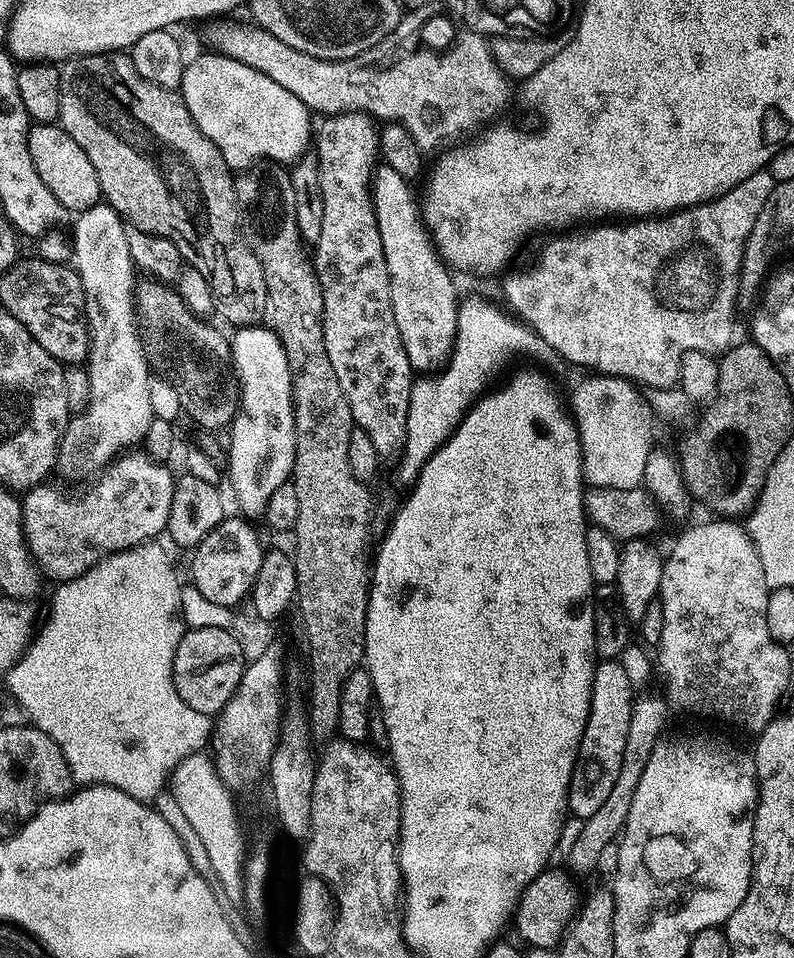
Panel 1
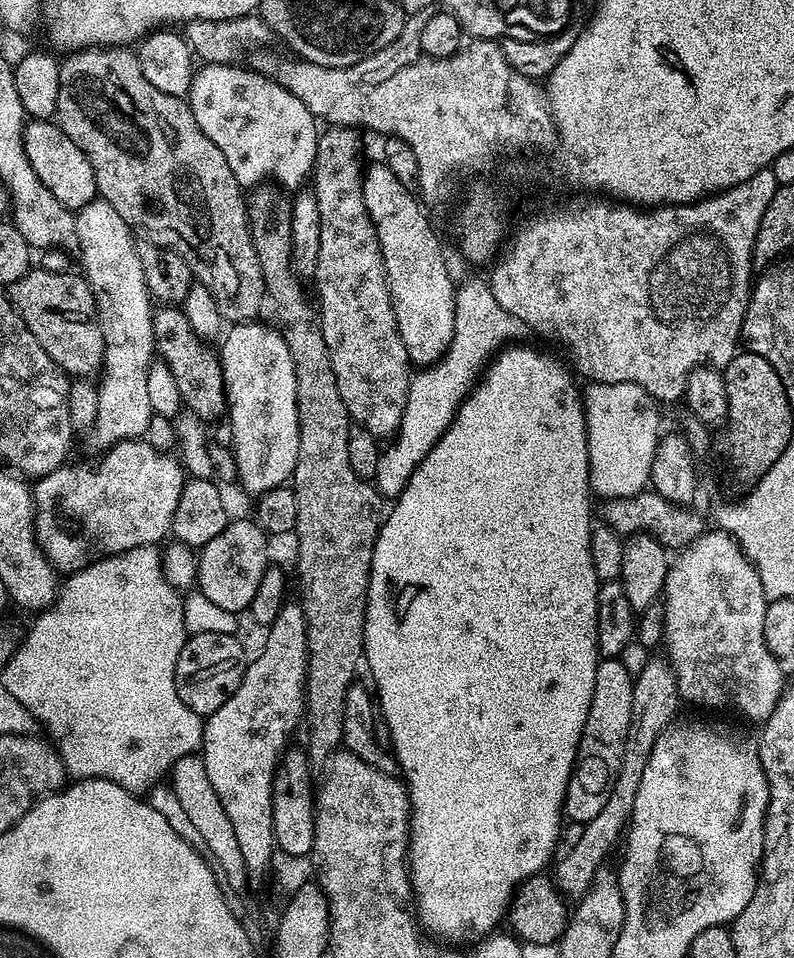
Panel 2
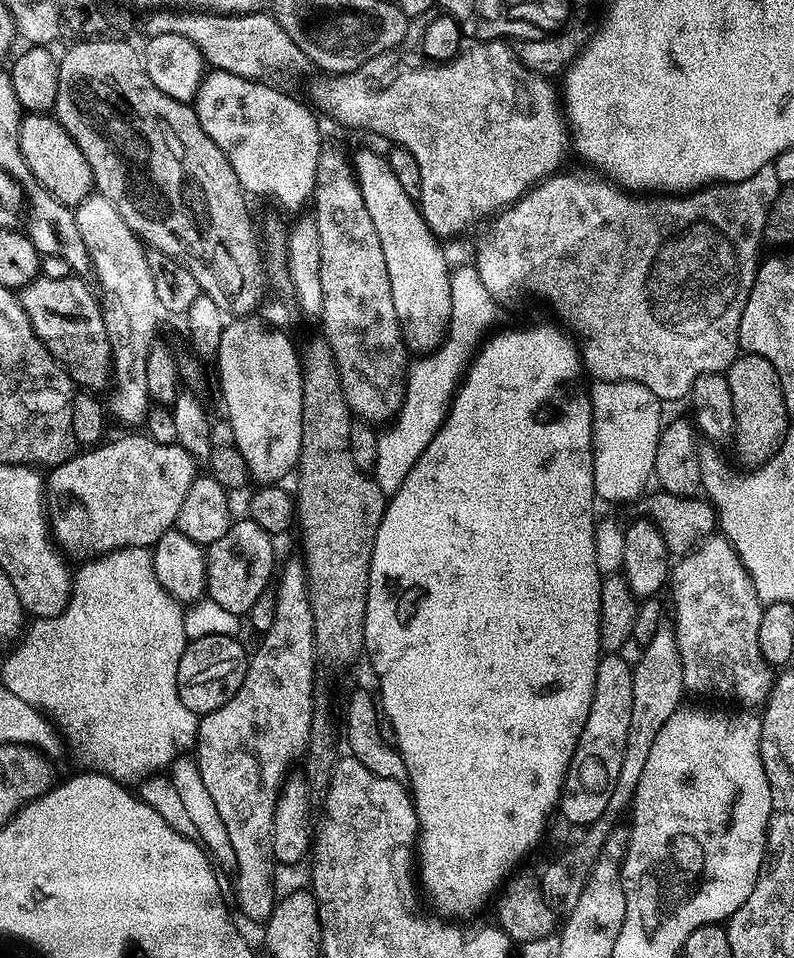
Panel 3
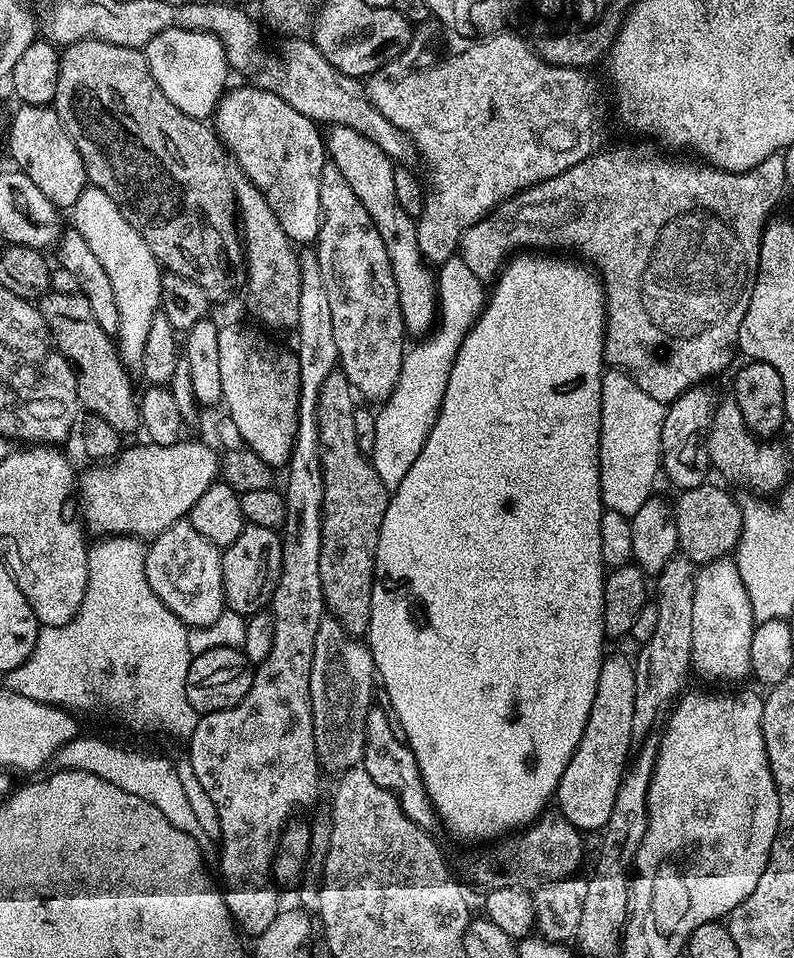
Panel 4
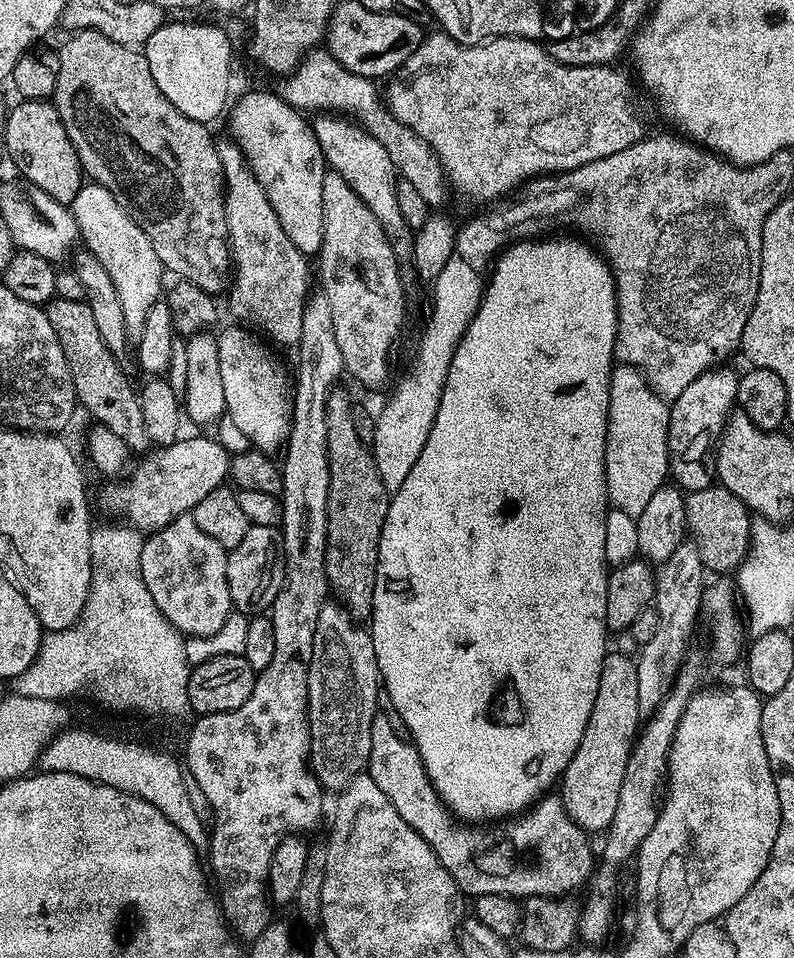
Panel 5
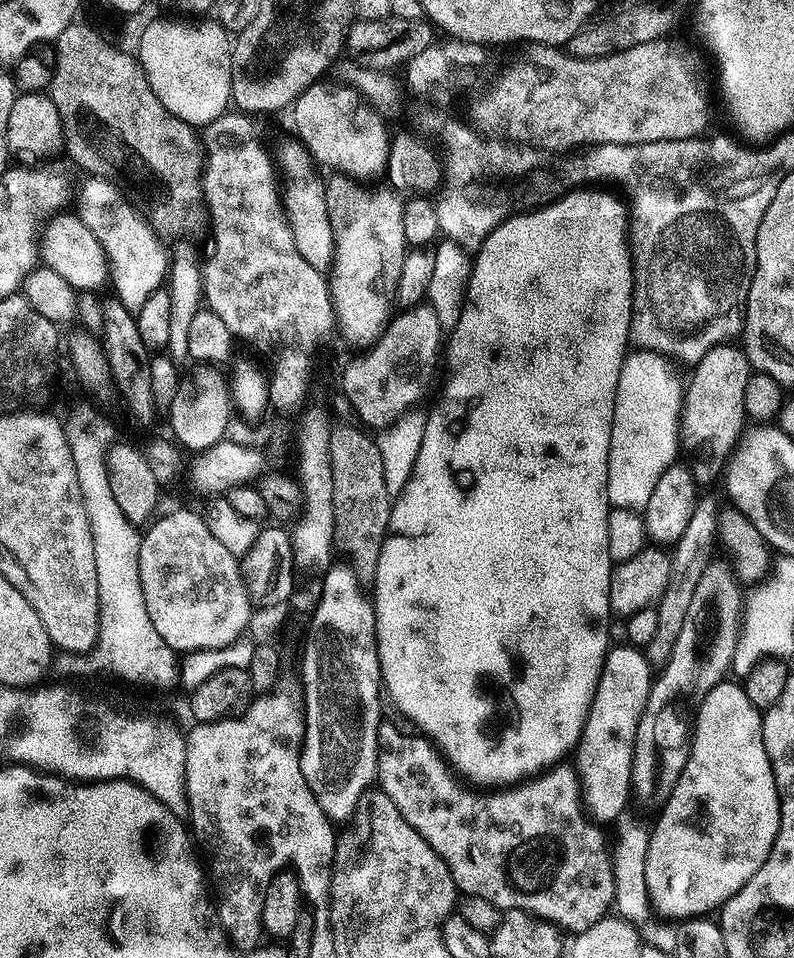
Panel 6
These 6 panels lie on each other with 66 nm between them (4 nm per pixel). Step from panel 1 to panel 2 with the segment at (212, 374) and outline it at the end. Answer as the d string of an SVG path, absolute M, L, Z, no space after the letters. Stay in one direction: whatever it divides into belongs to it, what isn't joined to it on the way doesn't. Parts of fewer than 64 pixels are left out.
M164 306L164 309L157 311L155 313L153 322L152 322L152 338L154 341L155 351L158 353L159 359L166 365L170 366L170 374L174 374L174 382L178 382L178 390L180 391L180 398L183 402L183 405L194 414L198 416L198 418L204 420L205 422L216 422L221 419L225 415L227 406L228 406L228 393L224 391L224 367L220 365L220 357L218 355L217 349L215 347L211 348L211 343L205 342L198 333L195 332L194 329L190 326L190 322L188 319L184 317L183 311L179 307L176 306Z

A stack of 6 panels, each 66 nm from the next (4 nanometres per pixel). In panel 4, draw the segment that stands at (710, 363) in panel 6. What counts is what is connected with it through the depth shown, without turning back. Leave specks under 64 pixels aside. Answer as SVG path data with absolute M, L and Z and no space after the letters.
M697 386L683 392L678 399L672 401L664 409L662 422L662 446L660 459L662 472L676 490L697 488L705 483L706 476L696 463L702 460L702 445L705 443L708 430L712 426L712 416L716 413L718 396L715 396L708 386Z

